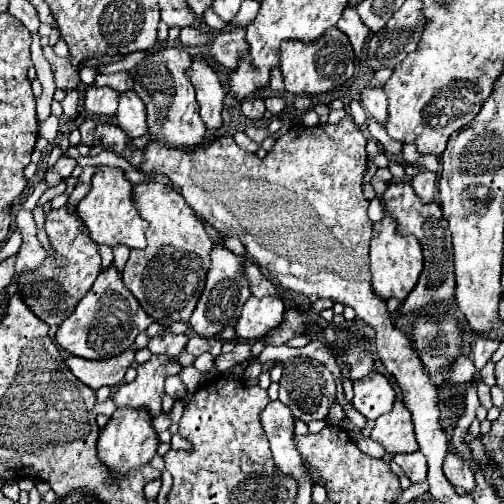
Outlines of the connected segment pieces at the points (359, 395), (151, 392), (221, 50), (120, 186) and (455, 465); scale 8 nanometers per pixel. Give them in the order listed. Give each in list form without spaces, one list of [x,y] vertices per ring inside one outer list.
[[[377,371],[369,373],[363,379],[353,381],[355,397],[353,407],[363,413],[369,421],[377,419],[379,415],[387,413],[395,401],[395,389],[391,387],[389,379]]]
[[[153,355],[147,363],[137,367],[137,379],[133,383],[123,383],[113,395],[117,407],[147,409],[151,417],[161,415],[161,395],[163,381],[167,375],[177,375],[181,365],[171,361],[167,355]]]
[[[233,29],[229,33],[217,35],[217,39],[209,45],[211,57],[227,67],[237,67],[237,59],[241,59],[241,51],[245,51],[245,29]]]
[[[99,165],[93,179],[91,179],[91,189],[83,197],[83,201],[77,205],[85,227],[91,231],[91,239],[97,243],[105,243],[109,247],[117,243],[125,243],[131,249],[143,249],[147,239],[147,223],[139,217],[139,211],[133,203],[133,183],[125,177],[123,169],[119,167],[109,167],[109,165]]]
[[[449,451],[447,457],[445,457],[443,473],[449,479],[449,483],[453,483],[453,487],[465,489],[467,495],[471,495],[475,491],[475,487],[477,487],[471,465],[465,459],[461,459],[459,455],[455,455],[453,451]]]

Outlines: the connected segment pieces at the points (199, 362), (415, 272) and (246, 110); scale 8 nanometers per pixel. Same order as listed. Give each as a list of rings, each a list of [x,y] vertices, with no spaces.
[[[203,353],[194,361],[194,367],[202,374],[207,375],[214,364],[214,358],[209,353]]]
[[[385,215],[379,223],[373,225],[373,239],[371,239],[371,287],[381,299],[399,299],[403,301],[407,293],[415,287],[421,269],[423,269],[423,255],[421,245],[415,236],[403,237],[395,231],[395,219]]]
[[[257,97],[257,99],[245,99],[245,101],[241,103],[241,111],[243,111],[245,117],[249,117],[249,119],[253,119],[253,121],[259,121],[259,119],[263,117],[263,113],[265,113],[263,99],[261,99],[261,97]]]

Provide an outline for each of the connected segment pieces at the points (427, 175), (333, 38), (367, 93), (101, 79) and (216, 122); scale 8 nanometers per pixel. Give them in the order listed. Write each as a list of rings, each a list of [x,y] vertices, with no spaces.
[[[419,167],[417,175],[411,179],[411,185],[413,185],[415,193],[423,201],[433,201],[435,199],[435,183],[437,183],[437,175],[433,171],[423,169],[423,167]]]
[[[331,27],[321,35],[321,39],[315,39],[313,43],[301,43],[297,39],[287,39],[281,43],[279,53],[279,67],[283,71],[285,91],[291,95],[313,95],[313,93],[325,93],[331,91],[345,81],[353,77],[355,67],[355,55],[353,47],[349,47],[349,39],[343,31],[337,27]]]
[[[365,87],[361,93],[361,105],[367,109],[371,117],[377,119],[379,125],[385,127],[387,119],[387,97],[381,87]]]
[[[127,71],[123,73],[111,73],[111,75],[97,75],[95,81],[93,81],[93,87],[95,85],[107,85],[107,87],[113,87],[117,91],[131,91],[133,89],[133,79]]]
[[[193,57],[189,77],[193,81],[193,87],[197,91],[197,101],[199,101],[199,113],[201,119],[209,131],[209,135],[217,133],[223,127],[221,111],[223,111],[223,97],[225,91],[221,87],[221,81],[217,73],[199,57]]]

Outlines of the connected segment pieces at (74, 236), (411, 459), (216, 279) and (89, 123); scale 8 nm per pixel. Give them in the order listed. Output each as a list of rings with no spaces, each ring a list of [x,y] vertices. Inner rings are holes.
[[[65,207],[53,209],[47,215],[45,231],[47,237],[57,251],[57,257],[47,257],[41,267],[27,271],[19,277],[19,293],[23,295],[29,309],[43,319],[47,325],[61,325],[77,307],[77,303],[83,299],[83,295],[91,289],[95,277],[101,271],[101,255],[97,251],[97,245],[81,231],[81,221],[75,219]]]
[[[421,451],[397,453],[397,455],[393,455],[393,461],[403,469],[403,473],[411,479],[411,483],[423,481],[427,477],[427,463],[425,463],[425,457],[421,455]]]
[[[215,245],[211,251],[211,259],[213,259],[213,265],[209,269],[203,295],[189,319],[191,329],[203,337],[217,337],[225,327],[235,327],[237,315],[241,315],[243,303],[251,297],[247,277],[243,275],[243,257],[231,253],[221,245]]]
[[[87,119],[85,123],[81,123],[79,126],[81,143],[83,143],[83,145],[93,147],[93,129],[95,129],[95,125],[97,125],[97,121],[93,121],[93,119]]]

